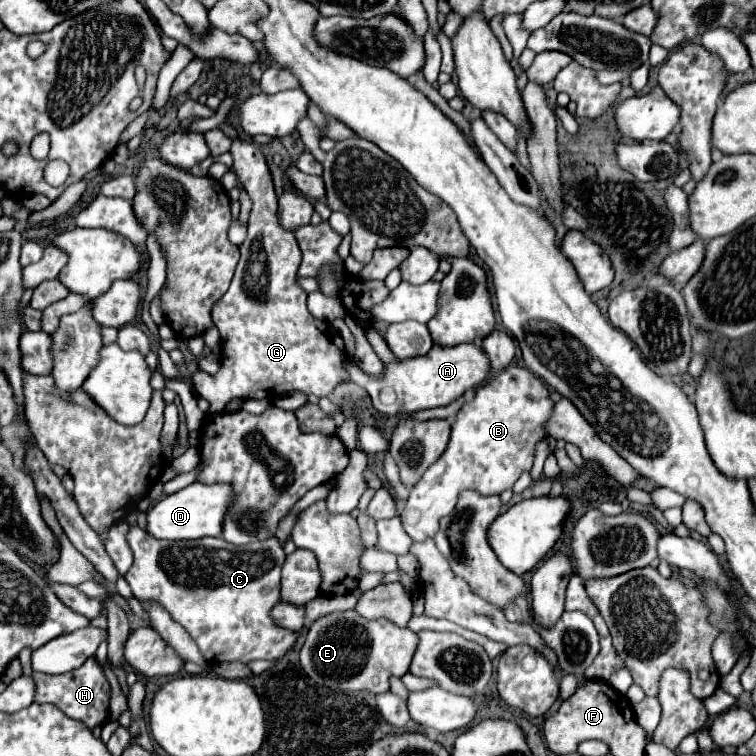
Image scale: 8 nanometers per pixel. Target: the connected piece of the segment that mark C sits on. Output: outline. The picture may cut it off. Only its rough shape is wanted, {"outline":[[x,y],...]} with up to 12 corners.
{"outline":[[127,535],[125,573],[209,663],[281,659],[277,537]]}

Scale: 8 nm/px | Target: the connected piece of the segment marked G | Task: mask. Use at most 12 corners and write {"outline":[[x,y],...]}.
{"outline":[[233,137],[253,209],[231,287],[211,311],[221,369],[193,389],[327,397],[345,343],[297,283],[259,145]]}

